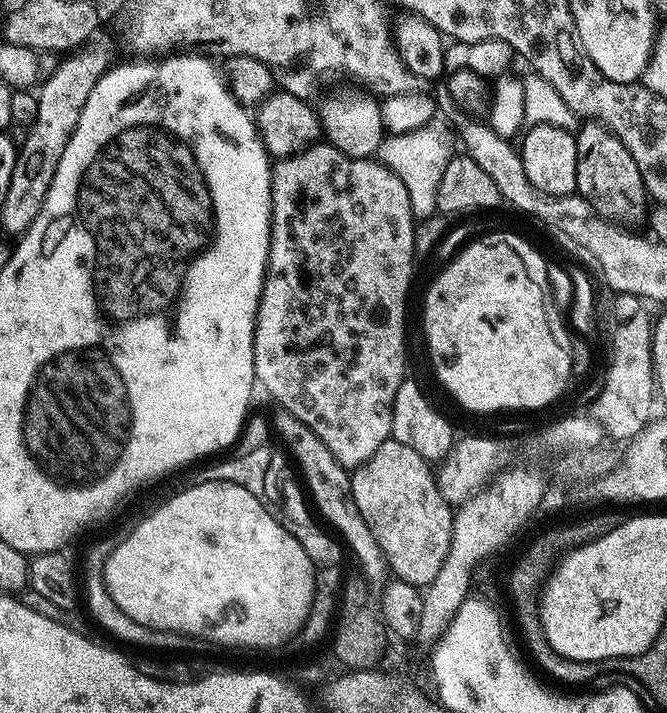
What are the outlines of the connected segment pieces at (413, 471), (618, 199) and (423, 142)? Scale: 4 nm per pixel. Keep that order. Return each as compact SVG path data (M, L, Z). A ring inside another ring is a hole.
M388 439L364 464L351 469L354 502L384 555L384 563L397 581L427 586L438 577L451 548L453 509L437 488L429 461Z
M584 122L579 125L575 133L576 138L576 192L590 202L590 206L605 220L624 222L628 212L632 212L640 204L640 198L644 198L646 189L644 179L634 162L630 158L630 150L622 146L622 142L615 134L601 122Z
M425 126L397 136L385 135L378 153L380 163L385 164L398 177L402 186L406 186L410 210L417 221L428 219L438 212L438 186L442 182L442 174L446 174L449 160L454 155L454 149L448 145L447 138L432 127Z

